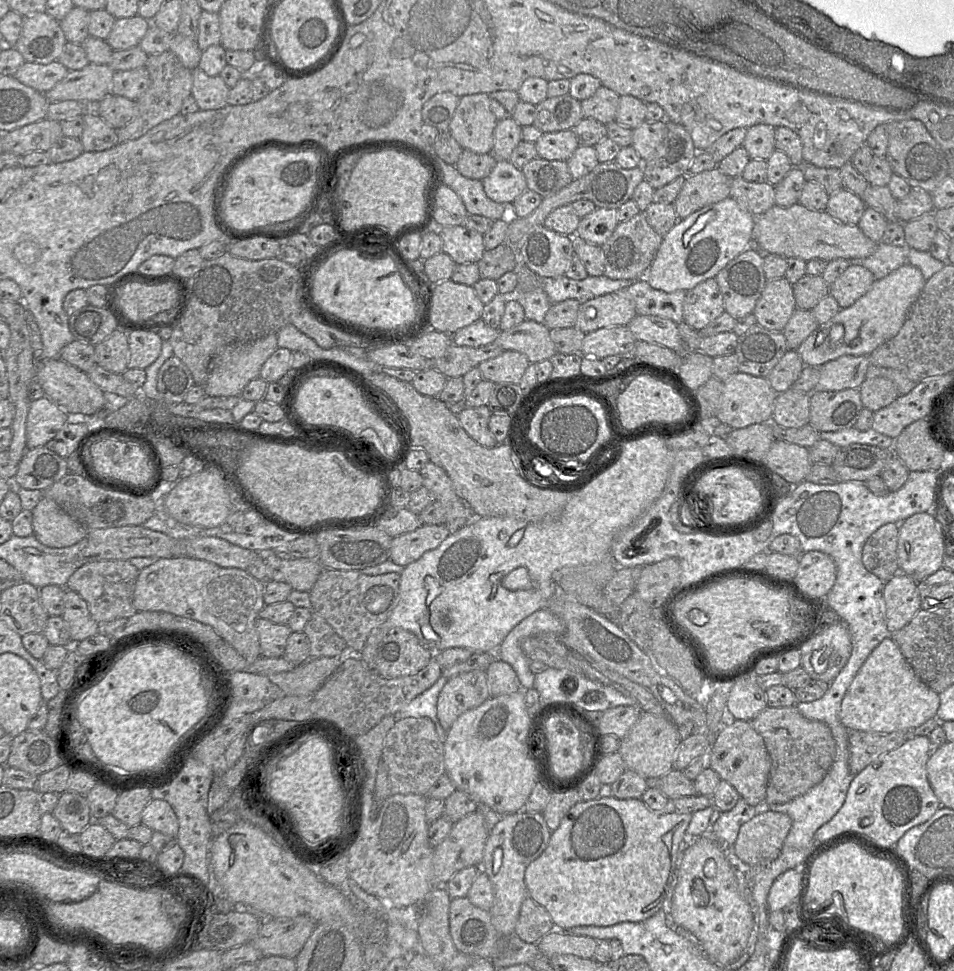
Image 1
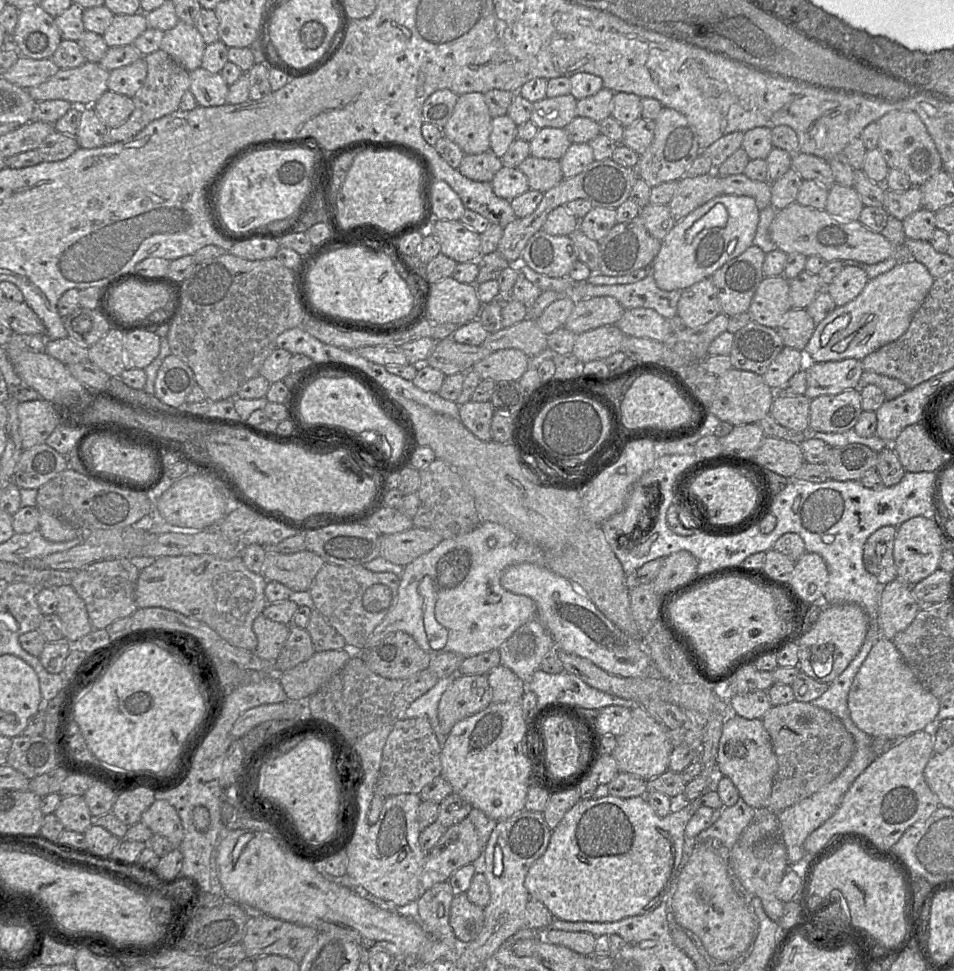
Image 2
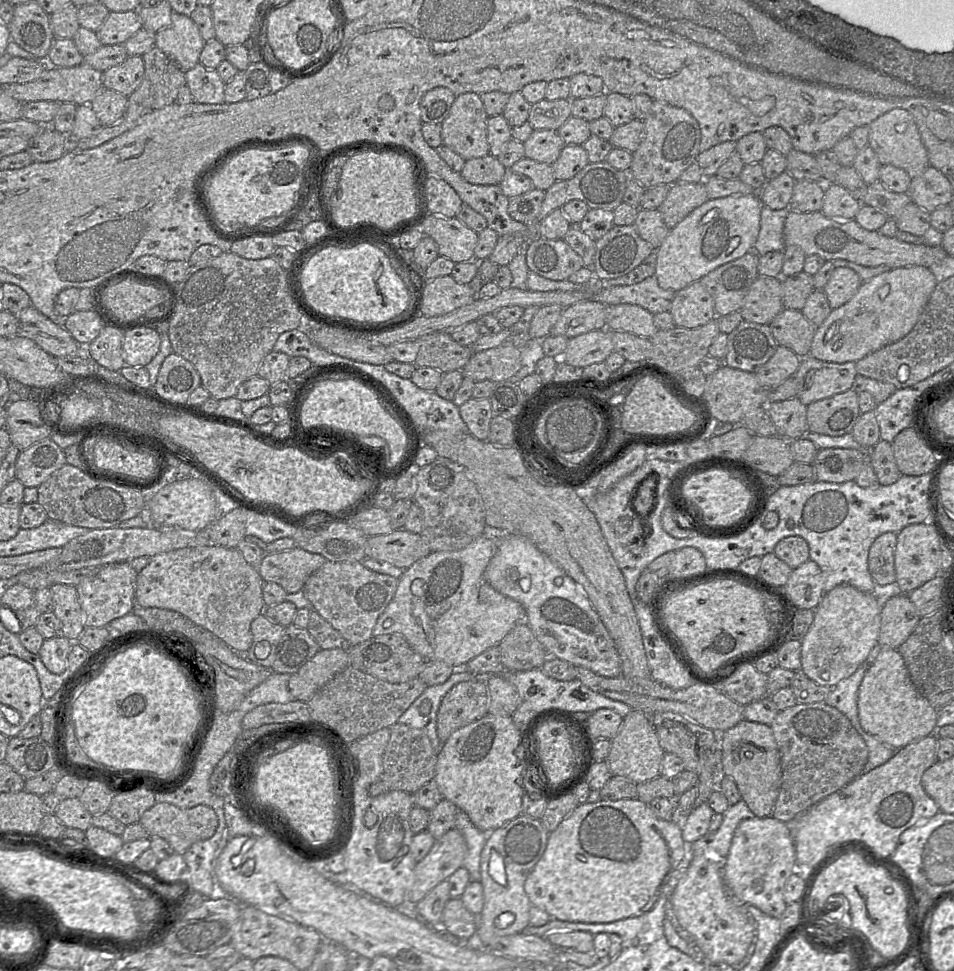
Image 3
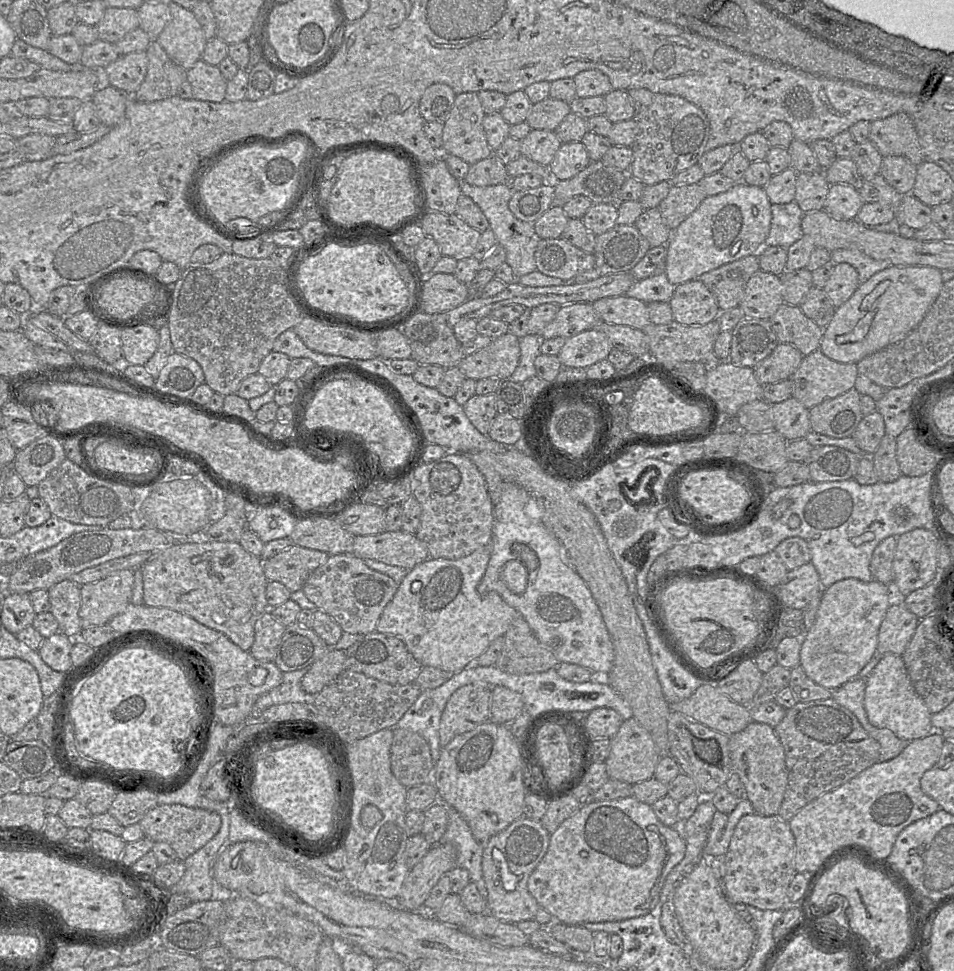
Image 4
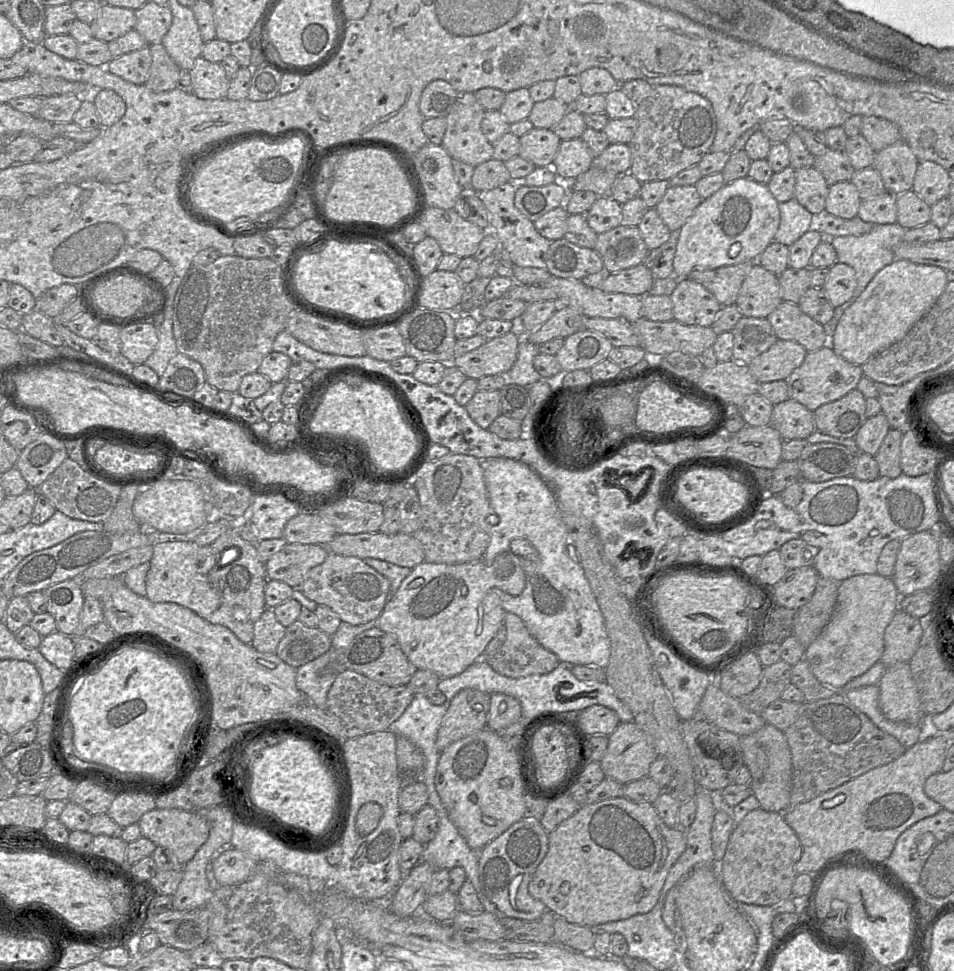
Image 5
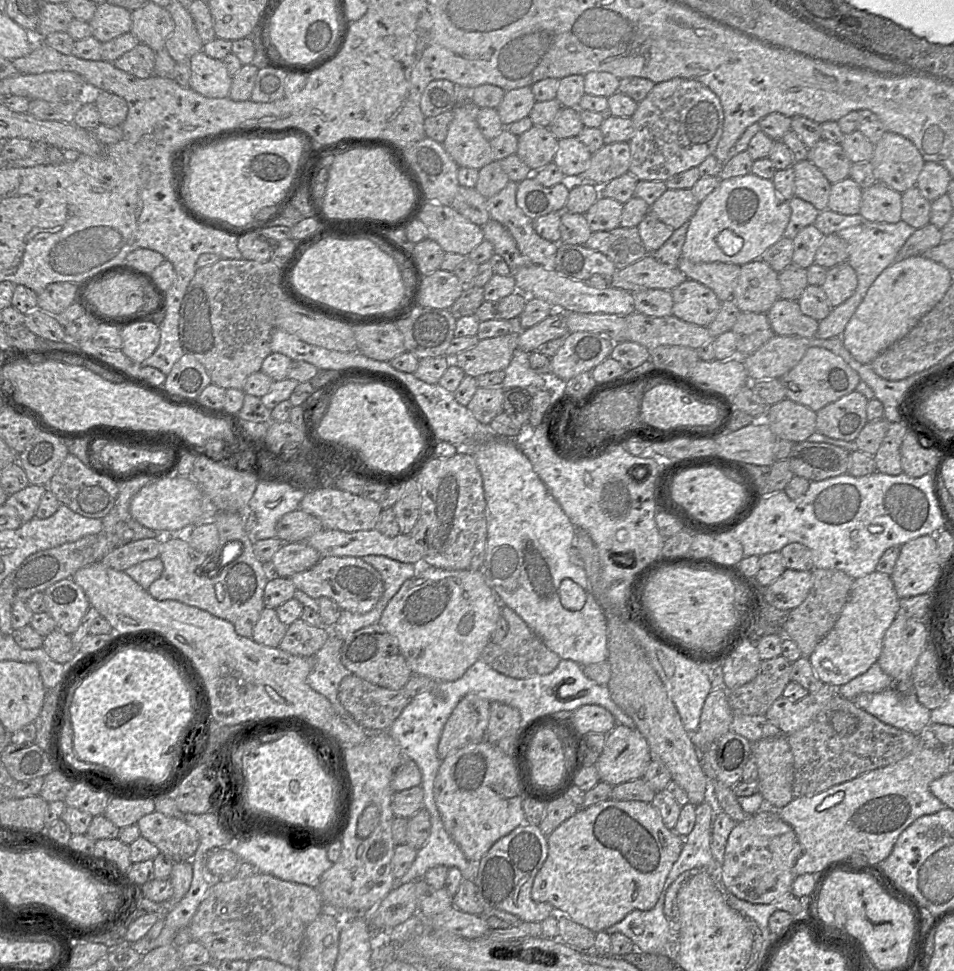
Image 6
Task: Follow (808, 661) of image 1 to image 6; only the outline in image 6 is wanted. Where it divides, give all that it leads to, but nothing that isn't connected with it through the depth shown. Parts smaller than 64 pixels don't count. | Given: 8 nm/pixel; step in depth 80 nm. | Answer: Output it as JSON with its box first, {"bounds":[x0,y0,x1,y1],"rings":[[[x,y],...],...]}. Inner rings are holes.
{"bounds":[809,571,899,687],"rings":[[[875,571],[855,579],[838,620],[809,657],[818,679],[829,687],[840,687],[876,663],[885,633],[898,615],[899,601],[890,575]]]}

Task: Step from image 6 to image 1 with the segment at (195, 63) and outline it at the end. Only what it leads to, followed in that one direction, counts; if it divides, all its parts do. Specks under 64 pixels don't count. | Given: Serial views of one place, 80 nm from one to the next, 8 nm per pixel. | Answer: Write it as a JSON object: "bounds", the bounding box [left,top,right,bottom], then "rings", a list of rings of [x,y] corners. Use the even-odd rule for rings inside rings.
{"bounds":[191,68,229,110],"rings":[[[200,68],[192,71],[191,95],[194,97],[199,109],[212,110],[227,105],[229,87],[220,77],[209,76]]]}

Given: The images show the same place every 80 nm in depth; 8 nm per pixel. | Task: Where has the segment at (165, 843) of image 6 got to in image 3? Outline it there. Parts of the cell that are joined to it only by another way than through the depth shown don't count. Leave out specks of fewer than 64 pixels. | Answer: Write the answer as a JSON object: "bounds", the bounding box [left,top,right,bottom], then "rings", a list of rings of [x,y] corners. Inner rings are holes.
{"bounds":[139,802,218,854],"rings":[[[158,802],[143,813],[139,823],[151,836],[165,839],[175,853],[183,854],[192,844],[209,839],[214,835],[218,827],[218,818],[214,809],[206,805],[181,809],[170,803]]]}

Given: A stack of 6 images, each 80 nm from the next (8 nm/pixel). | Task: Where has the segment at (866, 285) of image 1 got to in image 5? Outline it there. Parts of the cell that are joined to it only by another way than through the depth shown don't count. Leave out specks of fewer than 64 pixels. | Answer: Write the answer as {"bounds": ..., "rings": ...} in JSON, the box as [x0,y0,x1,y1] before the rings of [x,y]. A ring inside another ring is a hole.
{"bounds":[823,262,857,308],"rings":[[[836,262],[829,268],[823,290],[834,308],[851,300],[857,286],[855,270],[844,263]]]}

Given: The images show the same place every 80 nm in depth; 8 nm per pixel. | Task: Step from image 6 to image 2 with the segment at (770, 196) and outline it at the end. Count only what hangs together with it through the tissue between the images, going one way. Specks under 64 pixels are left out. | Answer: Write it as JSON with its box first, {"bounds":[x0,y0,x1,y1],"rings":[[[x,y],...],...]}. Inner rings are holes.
{"bounds":[651,194,760,291],"rings":[[[721,194],[698,207],[682,220],[661,242],[661,248],[651,264],[651,274],[656,285],[666,291],[684,290],[703,279],[710,278],[726,262],[736,258],[754,244],[760,211],[753,198],[748,196]]]}

